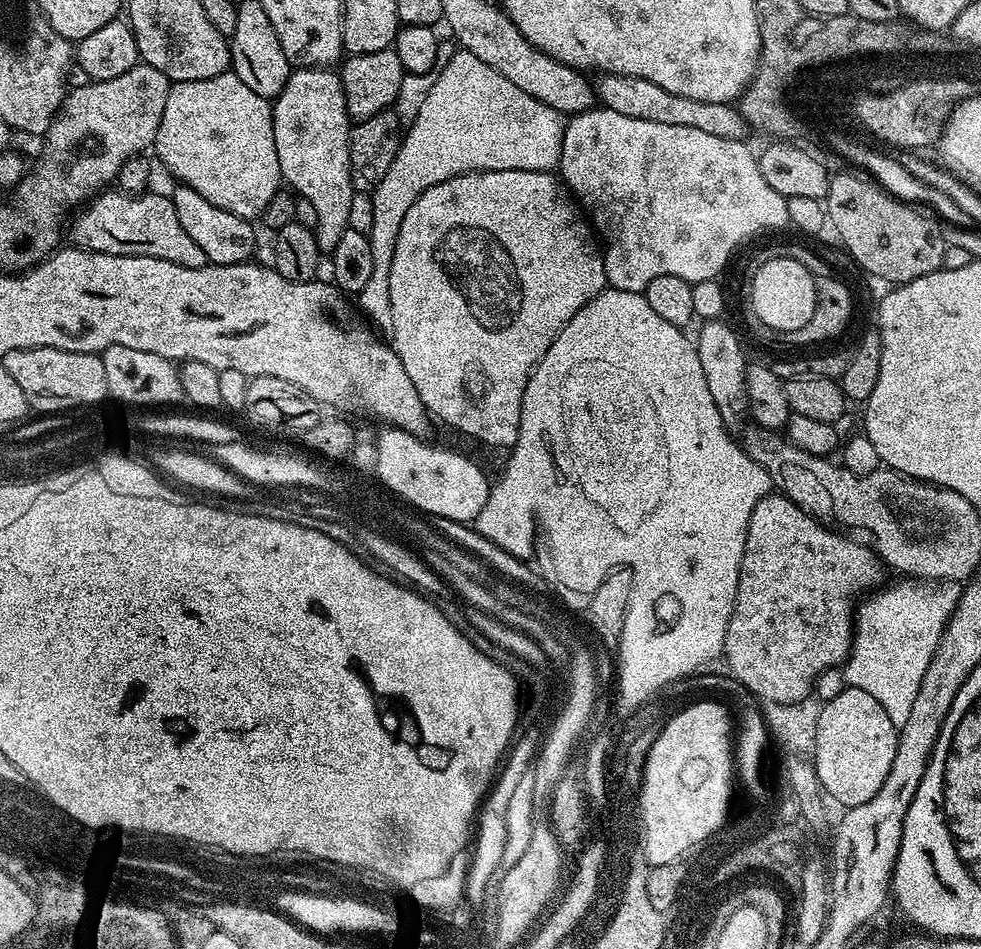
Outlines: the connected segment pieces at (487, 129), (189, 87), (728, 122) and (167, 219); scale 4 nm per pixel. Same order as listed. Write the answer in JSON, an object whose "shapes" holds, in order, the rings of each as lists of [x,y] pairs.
{"shapes":[[[[456,50],[446,60],[443,61],[444,69],[442,64],[435,73],[430,94],[426,94],[426,102],[422,102],[422,110],[418,110],[418,118],[414,118],[407,125],[398,154],[394,162],[390,162],[390,170],[386,170],[382,182],[378,182],[370,193],[374,206],[374,222],[367,234],[374,267],[366,286],[362,286],[358,294],[358,300],[365,318],[369,320],[367,323],[380,334],[390,334],[394,330],[394,314],[390,310],[390,262],[394,262],[394,246],[398,230],[402,226],[402,218],[406,218],[406,210],[410,210],[410,206],[418,202],[421,194],[430,190],[430,186],[438,186],[438,182],[446,182],[450,178],[465,176],[471,172],[552,172],[560,167],[566,123],[564,113],[546,106],[546,102],[538,102],[538,98],[530,98],[526,90],[518,90],[518,86],[514,86],[510,78],[502,78],[498,70],[486,66],[486,62],[482,62],[482,58],[474,58],[474,54]]],[[[229,70],[214,78],[178,80],[171,85],[166,108],[154,143],[155,159],[165,164],[179,183],[192,188],[206,202],[214,202],[230,214],[238,214],[244,220],[255,221],[263,217],[270,198],[281,191],[282,177],[278,166],[278,150],[274,150],[274,118],[269,97],[254,94],[242,78]]],[[[604,74],[599,79],[594,84],[599,103],[618,114],[626,114],[626,118],[642,118],[642,122],[663,122],[665,126],[690,126],[693,130],[706,130],[706,134],[718,134],[718,138],[745,139],[746,123],[742,113],[732,104],[682,98],[682,94],[670,94],[670,90],[654,86],[654,82],[646,82],[646,78]]],[[[104,190],[92,196],[75,213],[76,221],[71,221],[71,243],[77,248],[87,248],[89,252],[162,258],[178,266],[201,268],[208,263],[206,254],[202,254],[198,242],[182,230],[182,222],[178,222],[178,214],[174,214],[171,199],[152,191],[129,195],[119,190]]]]}

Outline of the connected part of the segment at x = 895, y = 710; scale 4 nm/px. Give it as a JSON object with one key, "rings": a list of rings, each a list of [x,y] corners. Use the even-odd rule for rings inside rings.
{"rings":[[[901,580],[901,584],[873,591],[861,608],[859,605],[854,616],[852,650],[842,665],[845,685],[872,695],[878,706],[890,714],[890,722],[894,722],[898,730],[906,726],[906,718],[910,718],[914,698],[918,698],[922,678],[926,678],[926,668],[930,666],[948,619],[960,601],[961,590],[955,580]]]}

